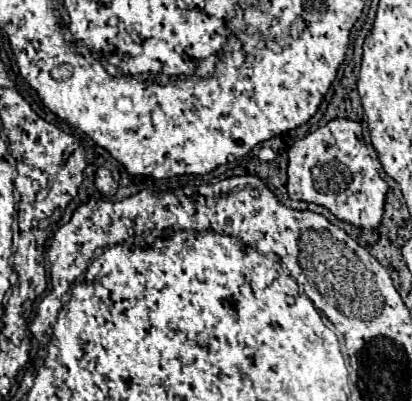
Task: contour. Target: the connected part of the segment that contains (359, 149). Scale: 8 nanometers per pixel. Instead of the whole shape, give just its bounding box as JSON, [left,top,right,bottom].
[288,120,388,230]

